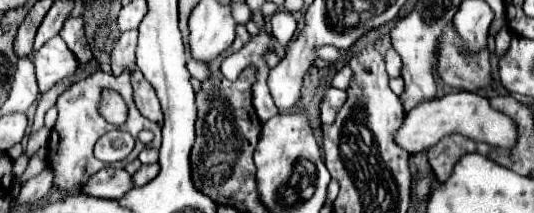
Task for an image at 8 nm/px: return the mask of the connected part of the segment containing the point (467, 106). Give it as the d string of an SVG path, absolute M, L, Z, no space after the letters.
M452 92L444 98L436 98L432 102L416 106L412 112L406 114L404 124L398 130L398 136L394 136L394 140L398 140L398 146L402 146L408 154L416 154L428 150L450 134L462 134L464 138L486 142L498 148L514 148L518 140L516 122L510 116L494 110L486 98L472 92Z

